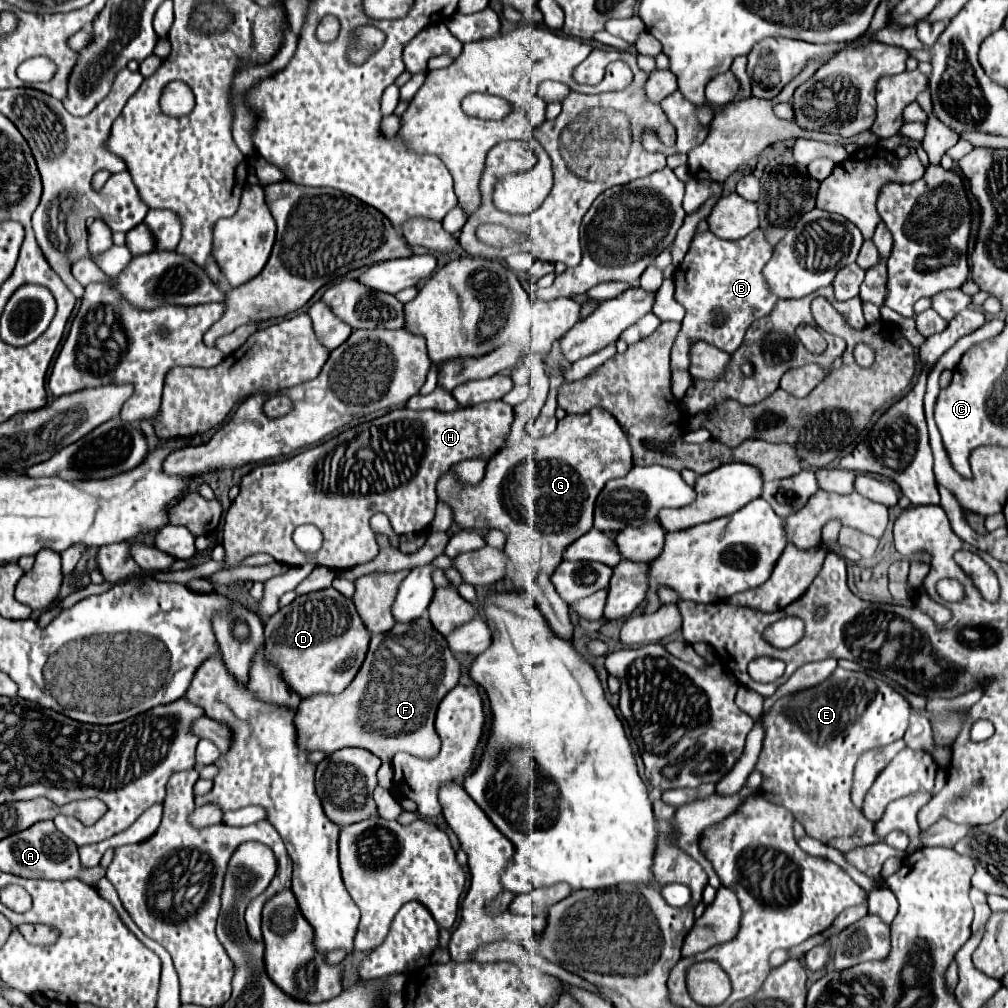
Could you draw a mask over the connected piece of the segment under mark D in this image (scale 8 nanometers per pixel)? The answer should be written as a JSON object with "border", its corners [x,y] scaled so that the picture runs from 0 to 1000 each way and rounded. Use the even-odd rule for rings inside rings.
{"border":[[[331,582],[294,592],[264,616],[262,630],[264,654],[280,662],[284,678],[288,678],[300,693],[310,688],[341,686],[359,662],[367,638],[367,626],[357,614],[351,596],[337,590]]]}

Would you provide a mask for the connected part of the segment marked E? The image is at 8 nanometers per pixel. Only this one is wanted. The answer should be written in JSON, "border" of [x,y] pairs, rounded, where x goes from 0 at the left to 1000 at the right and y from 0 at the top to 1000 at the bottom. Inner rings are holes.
{"border":[[[833,662],[812,682],[774,693],[756,711],[760,733],[750,761],[758,771],[756,789],[782,801],[804,830],[835,846],[877,834],[843,793],[847,759],[855,747],[895,733],[903,707],[903,697],[889,684]],[[786,791],[794,795],[788,799]]]}

